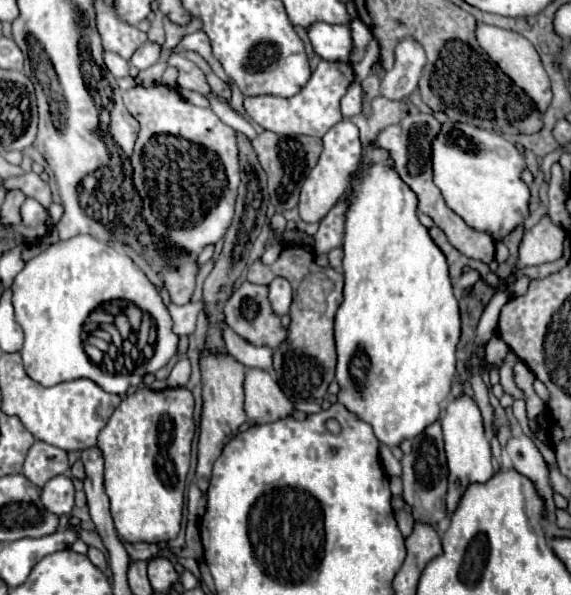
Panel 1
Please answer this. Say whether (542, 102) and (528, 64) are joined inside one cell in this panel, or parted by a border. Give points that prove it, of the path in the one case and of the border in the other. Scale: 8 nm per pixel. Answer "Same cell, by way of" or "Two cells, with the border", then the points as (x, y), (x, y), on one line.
Same cell, by way of (529, 83)

